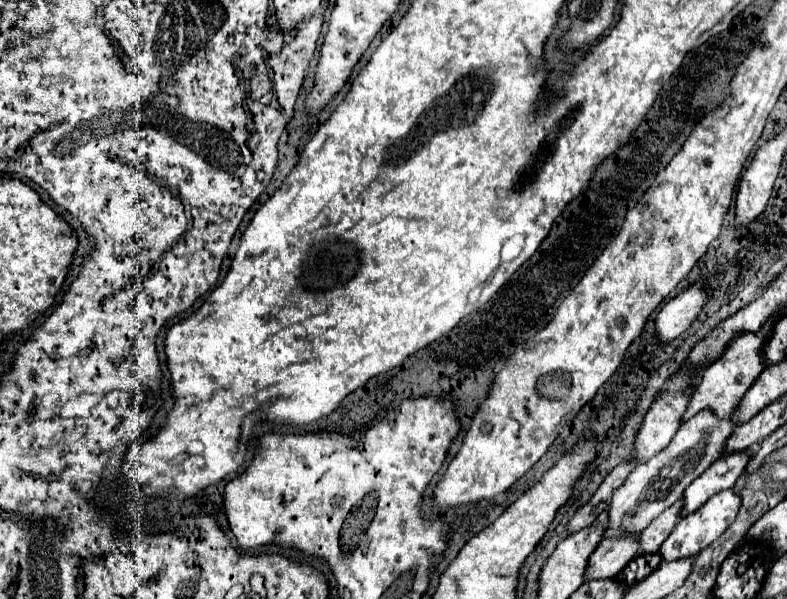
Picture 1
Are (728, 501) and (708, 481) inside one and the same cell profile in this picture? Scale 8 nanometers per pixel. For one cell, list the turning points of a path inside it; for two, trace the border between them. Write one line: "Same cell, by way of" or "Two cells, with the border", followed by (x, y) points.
Two cells, with the border (678, 519), (697, 512), (703, 504), (708, 503), (711, 496), (716, 496), (719, 492), (724, 492), (725, 490), (735, 489)

